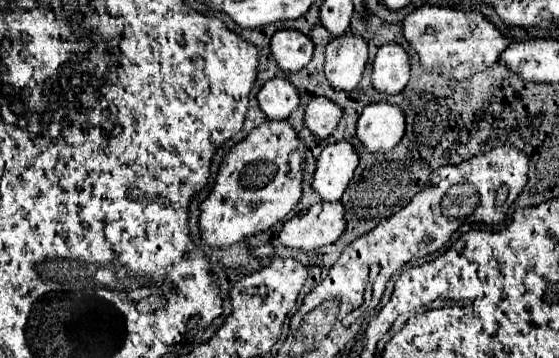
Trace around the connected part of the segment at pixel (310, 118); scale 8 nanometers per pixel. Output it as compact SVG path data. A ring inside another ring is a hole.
M315 97L309 101L307 109L305 109L305 125L319 137L319 139L325 139L329 137L335 127L339 125L343 117L343 109L327 99L327 97Z

